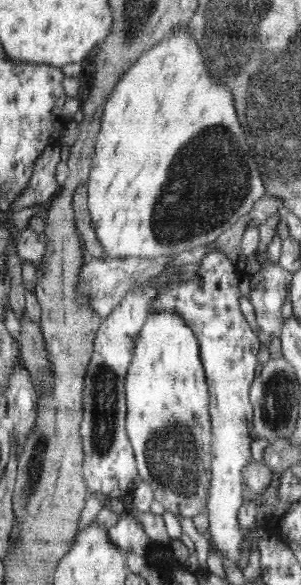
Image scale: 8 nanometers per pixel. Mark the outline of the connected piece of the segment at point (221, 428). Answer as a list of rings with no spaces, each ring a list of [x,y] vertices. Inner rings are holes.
[[[209,251],[199,261],[200,270],[198,276],[178,286],[171,286],[163,290],[157,299],[149,305],[147,313],[160,312],[161,310],[173,310],[179,314],[185,324],[193,330],[199,343],[199,358],[205,368],[205,377],[209,390],[209,415],[212,429],[212,457],[210,470],[212,471],[210,488],[208,491],[207,514],[209,518],[208,531],[211,534],[211,548],[223,559],[231,560],[239,567],[241,561],[241,545],[243,539],[238,524],[238,511],[244,499],[243,489],[243,467],[254,461],[252,458],[251,442],[255,439],[253,416],[254,409],[250,402],[250,385],[255,377],[255,367],[259,364],[257,360],[260,349],[259,338],[253,333],[247,320],[239,308],[239,281],[246,273],[239,270],[224,253],[220,251]]]

